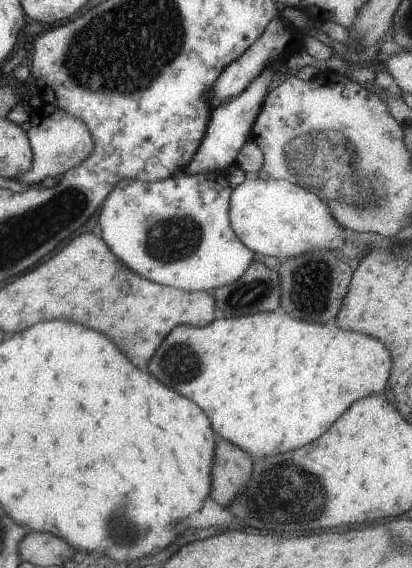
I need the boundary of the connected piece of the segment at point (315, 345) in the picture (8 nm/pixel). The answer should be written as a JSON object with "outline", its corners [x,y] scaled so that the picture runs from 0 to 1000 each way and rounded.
{"outline":[[[665,548],[583,558],[527,555],[490,576],[422,574],[376,616],[357,651],[396,680],[473,708],[507,736],[527,771],[546,773],[614,806],[667,801],[755,778],[854,708],[925,690],[939,676],[949,634],[934,609],[896,592],[799,574],[808,569],[784,574]]]}

